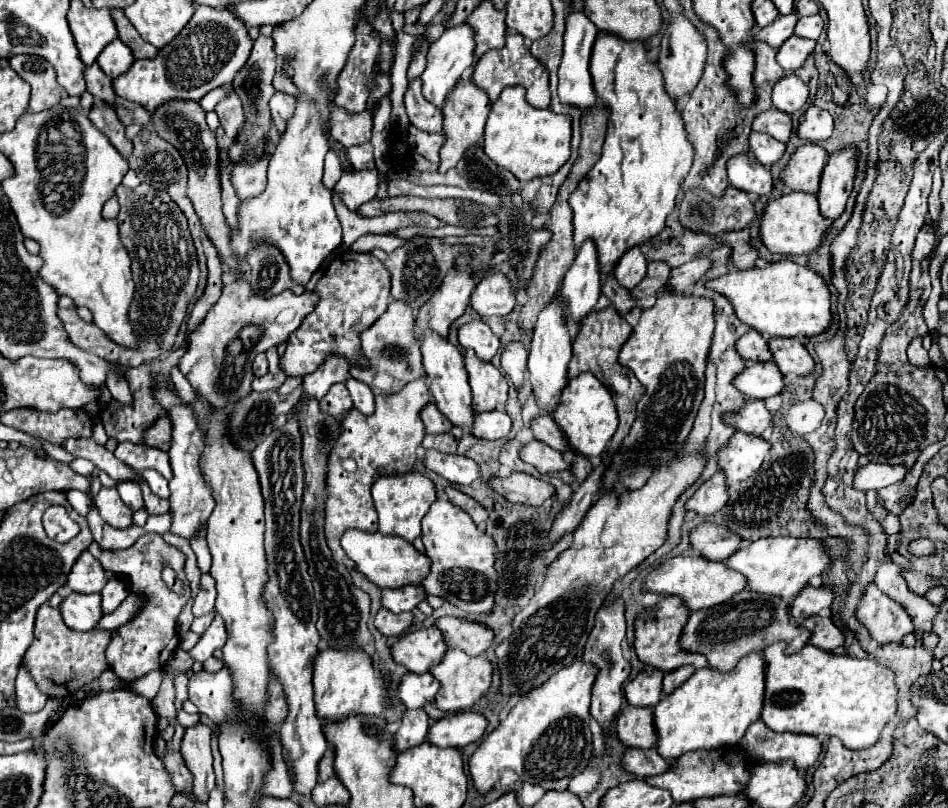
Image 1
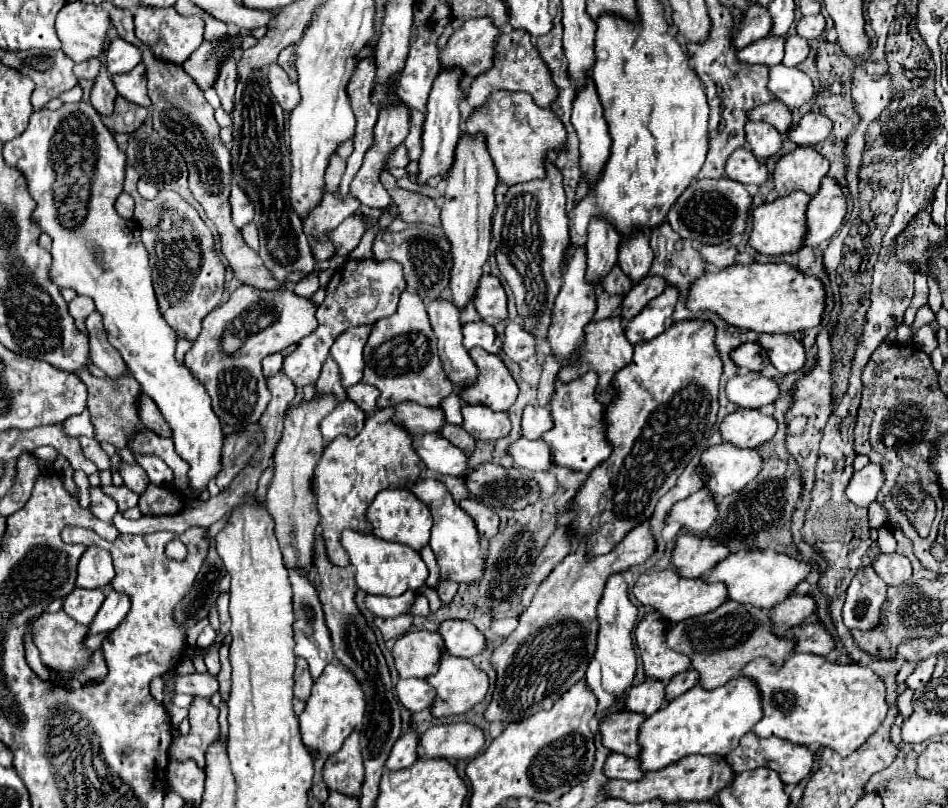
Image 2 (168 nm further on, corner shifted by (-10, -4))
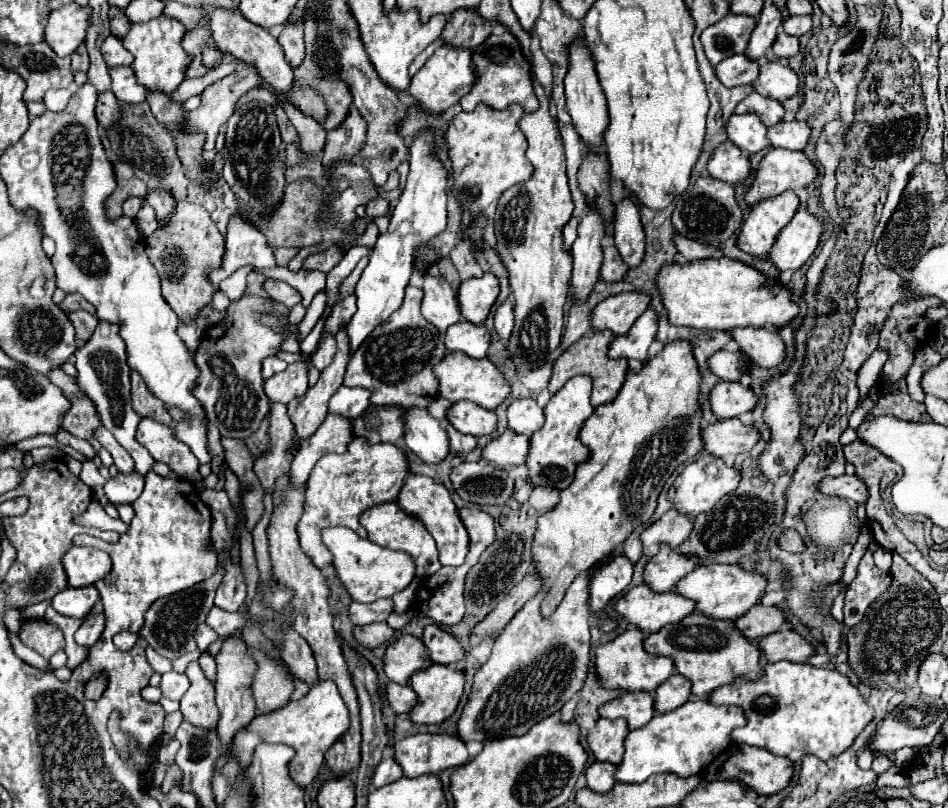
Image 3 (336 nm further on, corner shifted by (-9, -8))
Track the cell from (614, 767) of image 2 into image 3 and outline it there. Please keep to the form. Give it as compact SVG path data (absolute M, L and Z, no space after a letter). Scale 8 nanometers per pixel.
M593 762L587 770L585 770L585 778L587 778L587 788L595 790L595 792L607 792L609 788L615 786L615 774L617 766L607 764L607 762Z

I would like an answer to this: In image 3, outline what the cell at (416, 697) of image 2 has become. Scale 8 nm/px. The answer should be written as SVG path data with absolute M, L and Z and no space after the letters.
M387 682L385 684L385 696L387 696L387 702L395 714L411 712L411 708L415 706L415 692L411 686Z

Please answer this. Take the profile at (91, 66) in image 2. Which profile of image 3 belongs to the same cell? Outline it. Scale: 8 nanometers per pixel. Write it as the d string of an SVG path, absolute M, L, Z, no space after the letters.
M81 44L75 50L75 56L71 56L71 66L73 66L73 70L81 70L81 72L87 72L89 70L89 56L87 56L85 44Z

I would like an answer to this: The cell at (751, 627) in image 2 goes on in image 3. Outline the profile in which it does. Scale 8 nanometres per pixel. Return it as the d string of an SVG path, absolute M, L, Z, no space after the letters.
M691 612L683 620L649 634L643 640L643 648L647 654L673 658L677 672L693 684L691 692L701 700L705 700L715 688L731 684L731 680L739 676L747 676L747 680L759 680L759 676L763 676L759 648L749 642L731 620L711 620L697 612Z

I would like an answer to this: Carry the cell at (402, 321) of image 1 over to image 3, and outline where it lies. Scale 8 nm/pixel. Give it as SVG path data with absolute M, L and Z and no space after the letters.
M407 286L403 306L393 312L363 344L351 354L345 386L361 386L371 392L369 402L375 406L421 406L427 408L437 398L437 378L433 366L443 360L445 344L441 332L421 316L423 290Z

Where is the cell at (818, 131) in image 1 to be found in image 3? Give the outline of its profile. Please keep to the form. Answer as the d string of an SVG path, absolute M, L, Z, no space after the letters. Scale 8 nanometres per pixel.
M779 122L767 130L771 146L787 150L803 150L809 140L809 126L805 122Z

